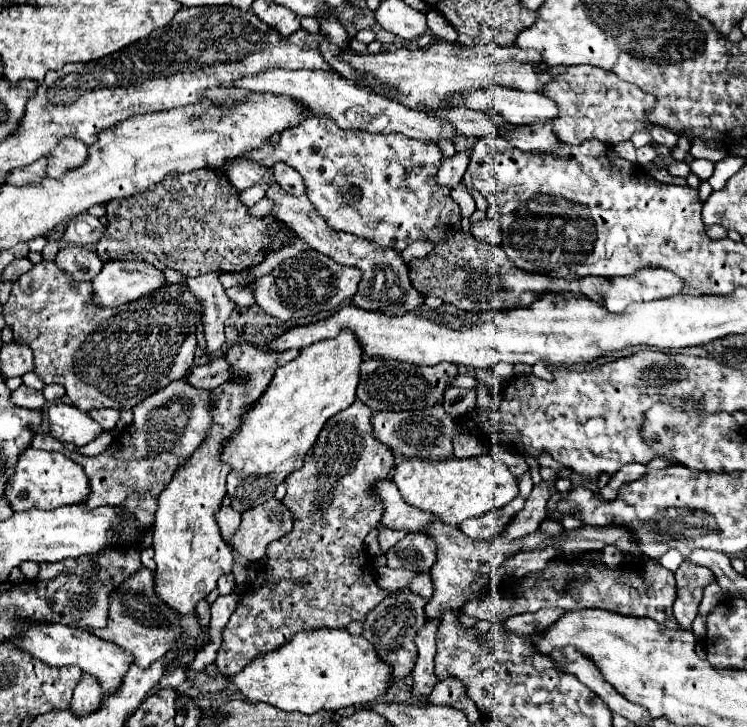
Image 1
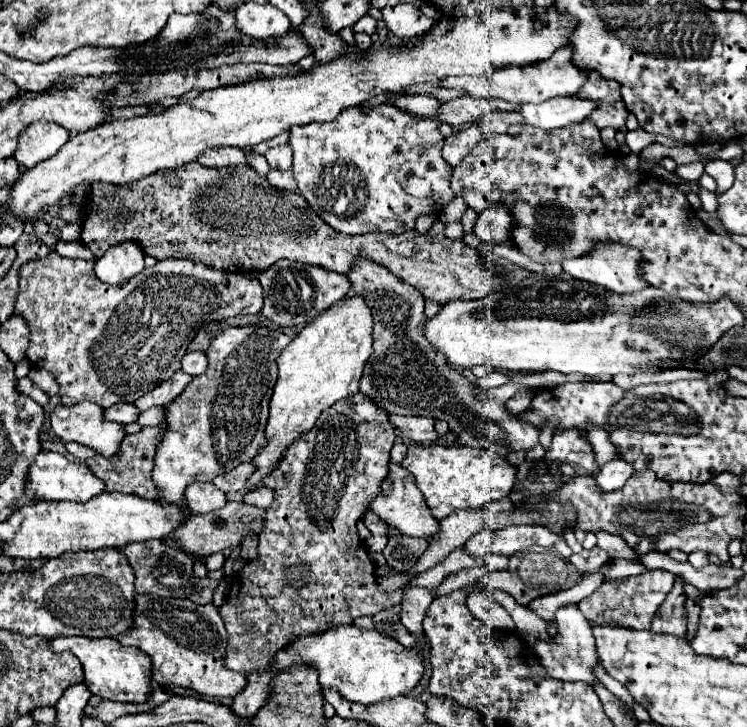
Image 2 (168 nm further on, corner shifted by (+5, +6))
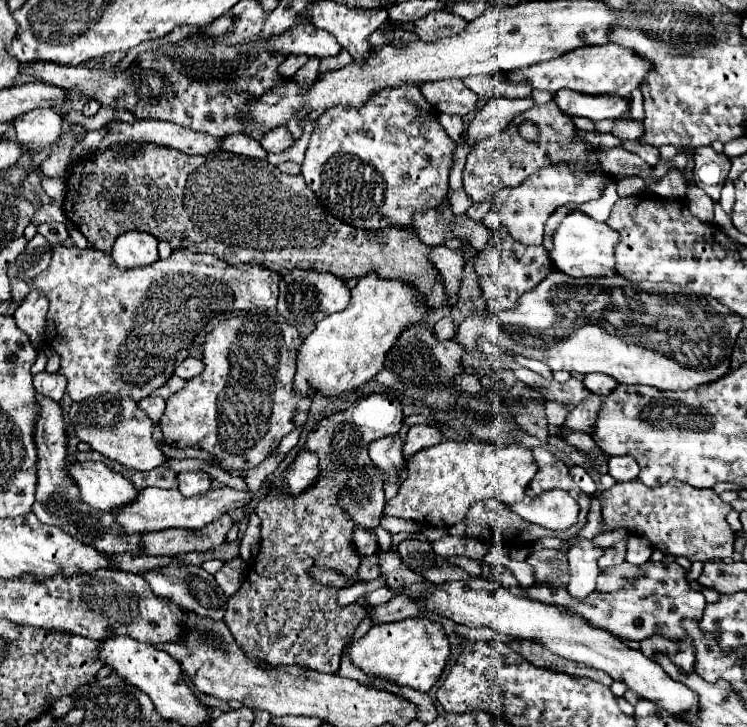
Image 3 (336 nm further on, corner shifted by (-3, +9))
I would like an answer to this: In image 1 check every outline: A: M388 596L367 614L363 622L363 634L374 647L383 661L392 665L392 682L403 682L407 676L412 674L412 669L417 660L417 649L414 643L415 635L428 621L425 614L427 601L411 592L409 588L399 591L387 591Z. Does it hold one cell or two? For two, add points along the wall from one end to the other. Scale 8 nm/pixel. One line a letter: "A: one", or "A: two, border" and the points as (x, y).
A: one

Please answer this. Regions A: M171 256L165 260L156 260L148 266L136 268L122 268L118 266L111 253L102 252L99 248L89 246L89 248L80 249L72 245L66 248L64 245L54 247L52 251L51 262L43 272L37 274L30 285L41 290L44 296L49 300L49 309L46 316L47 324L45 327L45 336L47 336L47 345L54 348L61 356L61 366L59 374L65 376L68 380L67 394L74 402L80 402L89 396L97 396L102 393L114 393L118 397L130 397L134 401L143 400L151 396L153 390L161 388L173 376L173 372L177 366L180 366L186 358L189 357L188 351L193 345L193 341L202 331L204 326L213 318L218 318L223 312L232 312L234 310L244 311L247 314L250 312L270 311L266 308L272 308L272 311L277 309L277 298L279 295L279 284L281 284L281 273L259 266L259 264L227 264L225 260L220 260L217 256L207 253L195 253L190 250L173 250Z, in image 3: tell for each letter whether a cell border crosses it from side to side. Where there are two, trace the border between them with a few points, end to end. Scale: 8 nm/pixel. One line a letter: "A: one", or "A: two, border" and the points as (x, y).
A: one

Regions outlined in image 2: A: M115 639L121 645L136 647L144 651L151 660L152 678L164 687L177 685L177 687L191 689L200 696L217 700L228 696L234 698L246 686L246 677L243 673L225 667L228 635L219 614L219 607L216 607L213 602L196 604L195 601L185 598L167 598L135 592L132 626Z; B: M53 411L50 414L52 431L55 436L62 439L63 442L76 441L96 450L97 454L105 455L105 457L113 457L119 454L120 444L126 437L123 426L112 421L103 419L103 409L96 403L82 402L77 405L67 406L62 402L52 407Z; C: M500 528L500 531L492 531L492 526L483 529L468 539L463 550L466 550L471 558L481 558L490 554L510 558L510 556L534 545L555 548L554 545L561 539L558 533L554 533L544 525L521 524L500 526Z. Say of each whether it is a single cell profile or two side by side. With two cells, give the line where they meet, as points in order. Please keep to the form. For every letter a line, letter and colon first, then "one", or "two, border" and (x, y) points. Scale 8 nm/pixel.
A: one
B: one
C: one

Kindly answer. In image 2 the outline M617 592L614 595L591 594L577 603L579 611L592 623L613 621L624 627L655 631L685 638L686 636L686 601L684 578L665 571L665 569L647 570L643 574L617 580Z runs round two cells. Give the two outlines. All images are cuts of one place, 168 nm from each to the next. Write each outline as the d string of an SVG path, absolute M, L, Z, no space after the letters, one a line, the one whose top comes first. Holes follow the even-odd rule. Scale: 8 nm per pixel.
M665 569L647 570L643 574L617 580L618 589L614 595L591 594L577 603L577 606L588 622L602 623L614 620L623 624L624 627L650 630L659 607L674 586L674 580L675 574Z
M675 574L674 586L664 603L659 607L656 617L650 626L658 634L669 634L685 638L686 636L686 601L684 578Z

